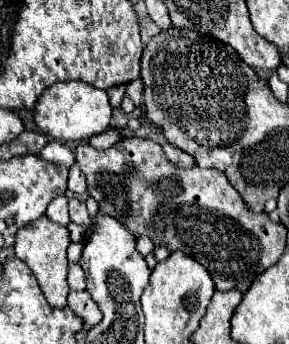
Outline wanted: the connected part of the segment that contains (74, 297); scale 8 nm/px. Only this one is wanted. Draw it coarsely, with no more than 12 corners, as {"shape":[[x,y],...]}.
{"shape":[[87,291],[67,301],[85,325],[97,325],[101,311]]}

